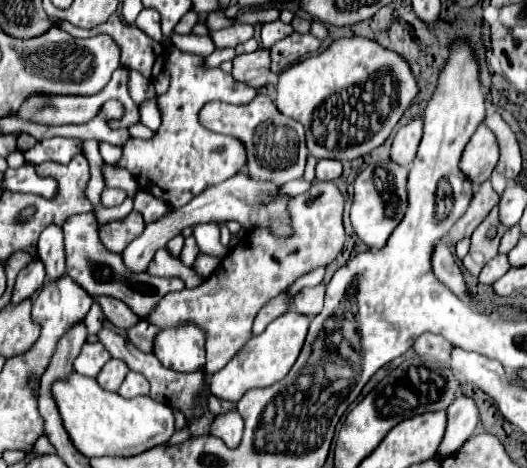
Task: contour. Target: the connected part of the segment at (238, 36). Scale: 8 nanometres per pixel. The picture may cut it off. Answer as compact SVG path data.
M233 25L233 27L227 27L227 29L219 29L219 31L213 31L211 33L211 41L217 49L223 49L223 47L237 47L245 41L249 41L253 37L253 25Z

